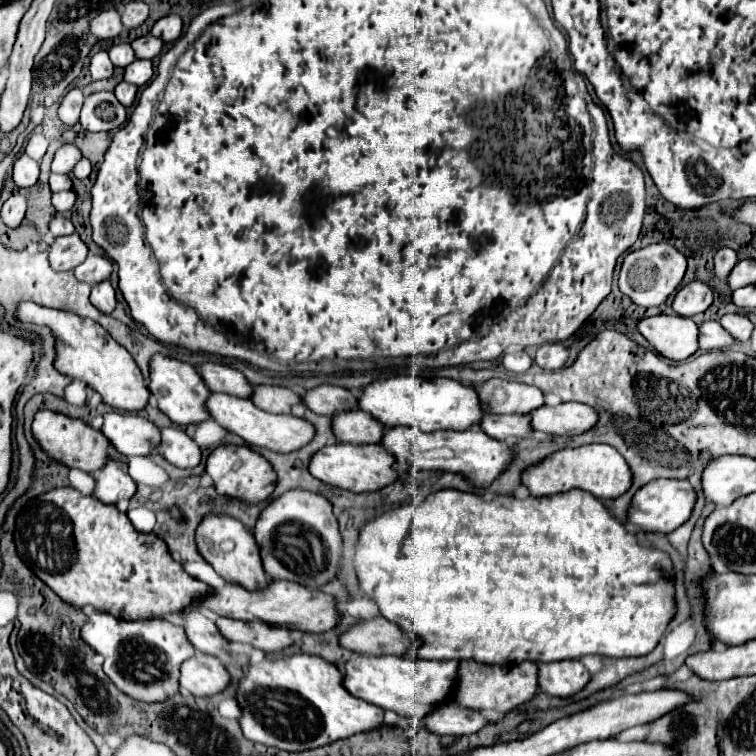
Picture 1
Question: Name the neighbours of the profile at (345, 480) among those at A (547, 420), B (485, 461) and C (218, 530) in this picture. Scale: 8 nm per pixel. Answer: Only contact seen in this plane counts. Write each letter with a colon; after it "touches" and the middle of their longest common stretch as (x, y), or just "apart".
A: apart
B: touches (386, 449)
C: apart

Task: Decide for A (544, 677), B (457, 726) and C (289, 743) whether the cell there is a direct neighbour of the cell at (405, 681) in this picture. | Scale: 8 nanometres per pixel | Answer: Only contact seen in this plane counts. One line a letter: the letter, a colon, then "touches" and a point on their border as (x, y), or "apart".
A: apart
B: touches (432, 709)
C: touches (356, 695)

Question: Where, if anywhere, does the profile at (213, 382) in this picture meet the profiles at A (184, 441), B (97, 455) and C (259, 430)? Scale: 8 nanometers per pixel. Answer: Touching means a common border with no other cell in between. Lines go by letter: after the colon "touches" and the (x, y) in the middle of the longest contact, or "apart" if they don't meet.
A: apart
B: apart
C: touches (230, 393)

